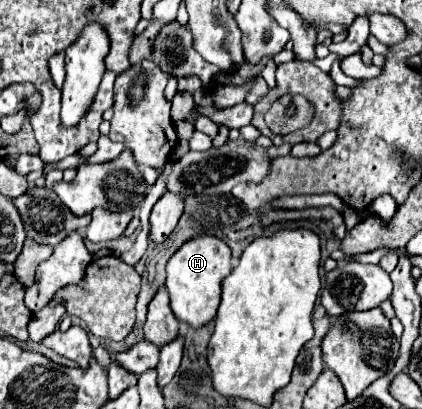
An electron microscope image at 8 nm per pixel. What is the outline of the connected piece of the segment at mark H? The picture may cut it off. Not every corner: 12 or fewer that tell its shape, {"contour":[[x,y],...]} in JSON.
{"contour":[[194,236],[168,260],[172,312],[196,328],[216,316],[230,246]]}

